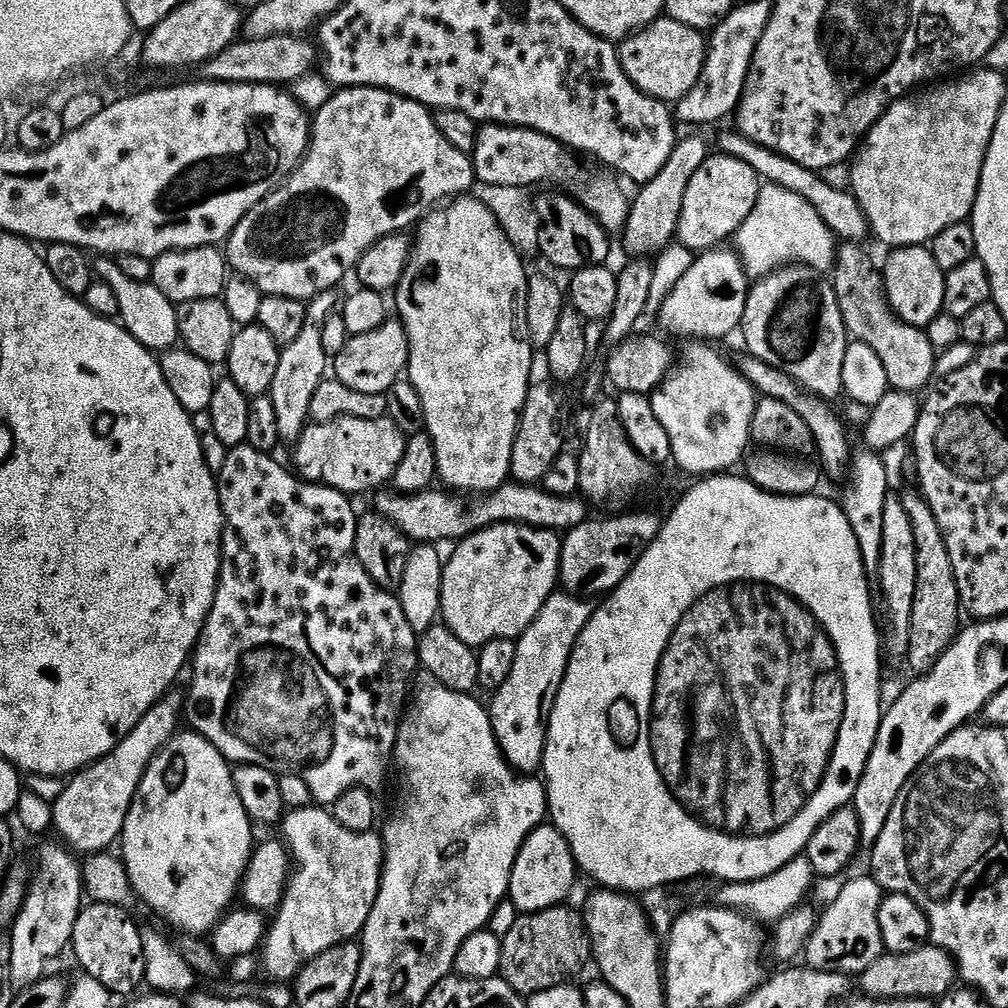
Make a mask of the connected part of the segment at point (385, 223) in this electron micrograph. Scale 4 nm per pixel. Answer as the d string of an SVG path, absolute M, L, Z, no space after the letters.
M342 88L333 91L330 102L326 102L326 106L322 106L314 114L314 119L310 124L308 151L304 153L304 159L300 161L299 168L279 188L275 188L265 200L258 202L258 206L251 208L242 218L242 222L238 222L238 226L226 241L226 259L235 275L245 276L250 282L254 282L254 286L258 286L258 290L265 296L282 296L311 302L315 296L320 296L323 292L330 291L335 284L342 283L344 275L347 272L349 275L355 269L362 254L366 254L366 250L370 250L374 242L392 236L395 232L404 232L408 230L408 227L411 229L437 206L471 193L472 184L476 183L476 171L472 165L471 155L455 148L440 133L435 115L424 105L381 88Z

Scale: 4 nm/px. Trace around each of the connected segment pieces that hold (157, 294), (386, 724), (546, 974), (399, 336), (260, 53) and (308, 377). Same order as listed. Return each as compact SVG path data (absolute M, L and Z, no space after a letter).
M112 258L97 259L94 272L102 282L106 282L114 290L120 307L119 323L124 325L135 340L142 342L142 346L157 354L177 347L180 340L177 305L173 304L170 298L166 298L162 290L155 288L151 282L134 282L134 278L122 274L122 266Z
M245 442L236 448L230 448L228 450L226 466L222 466L222 470L218 474L216 489L220 492L220 505L224 511L224 537L220 543L220 577L216 583L216 597L212 603L212 609L208 615L208 620L204 624L204 631L200 633L200 643L194 649L194 659L190 664L190 672L192 668L192 685L186 688L186 720L187 723L189 720L192 723L189 725L195 731L199 732L201 736L206 737L221 752L225 760L231 762L233 765L253 764L254 766L268 768L277 774L287 774L302 778L306 782L306 786L310 786L310 794L317 805L331 806L335 804L338 798L342 798L342 794L346 794L346 790L350 790L351 788L377 790L376 788L382 787L384 779L388 776L388 768L390 772L390 769L393 767L400 720L404 717L404 709L410 699L410 685L413 683L414 677L418 672L418 657L416 655L418 634L412 629L410 622L406 620L406 614L402 612L399 595L395 591L378 586L374 582L374 578L370 578L370 574L366 574L366 570L362 570L362 562L358 562L356 551L354 550L354 534L356 533L358 512L357 509L352 509L352 504L348 501L351 499L336 488L328 488L324 484L313 484L301 478L292 470L287 472L275 460L276 458L275 455L267 452L254 450Z
M561 904L516 918L501 937L502 962L498 974L519 996L527 998L565 984L591 961L592 940L581 913Z
M390 318L378 330L370 334L358 334L349 338L344 349L334 357L335 379L350 390L359 390L362 394L386 394L390 386L405 375L408 366L408 335L399 319Z
M303 35L275 36L261 40L237 39L222 54L210 58L206 65L207 79L213 84L271 84L291 86L309 75L318 64L318 48Z
M307 324L302 328L294 342L285 345L279 356L277 373L271 382L269 396L277 411L278 434L283 445L294 446L307 428L311 416L310 401L314 391L326 379L330 357L322 347L322 328L320 324Z

